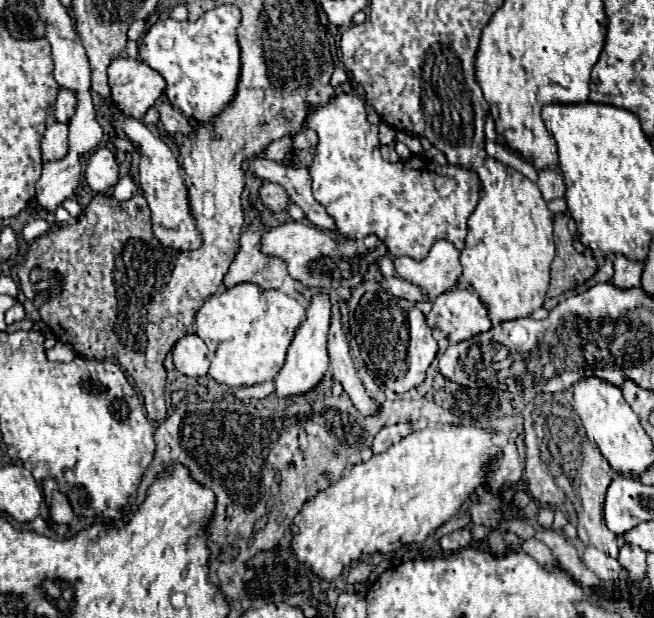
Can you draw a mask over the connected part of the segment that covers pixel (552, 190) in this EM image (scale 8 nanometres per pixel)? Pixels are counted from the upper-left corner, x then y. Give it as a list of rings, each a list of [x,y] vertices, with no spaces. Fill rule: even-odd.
[[[541,170],[541,172],[539,172],[537,186],[539,186],[545,202],[551,202],[551,200],[555,200],[555,198],[563,198],[563,196],[565,196],[565,184],[563,184],[561,172]]]

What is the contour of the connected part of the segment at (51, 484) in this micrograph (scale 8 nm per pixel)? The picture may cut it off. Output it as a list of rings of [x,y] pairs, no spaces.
[[[45,480],[43,482],[43,494],[45,494],[45,504],[49,506],[51,522],[55,522],[55,524],[69,524],[75,518],[69,500],[65,498],[65,494],[59,492],[55,480]]]

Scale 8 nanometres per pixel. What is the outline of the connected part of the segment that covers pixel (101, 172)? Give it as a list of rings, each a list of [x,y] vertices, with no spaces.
[[[97,148],[89,162],[87,162],[87,170],[85,170],[85,178],[91,186],[91,190],[95,192],[107,192],[109,188],[113,188],[119,180],[119,166],[115,162],[115,156],[109,148]]]

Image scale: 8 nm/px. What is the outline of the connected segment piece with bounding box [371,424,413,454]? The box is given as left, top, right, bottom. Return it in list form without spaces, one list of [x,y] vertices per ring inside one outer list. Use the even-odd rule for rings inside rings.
[[[411,424],[385,426],[385,428],[375,436],[375,440],[373,440],[373,446],[371,446],[373,454],[381,454],[381,452],[385,452],[391,444],[399,442],[399,440],[401,440],[403,436],[407,436],[411,430],[413,430],[413,426],[411,426]]]

